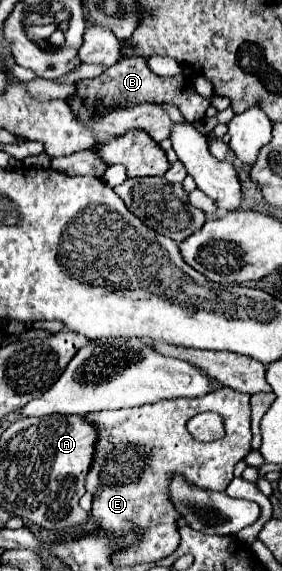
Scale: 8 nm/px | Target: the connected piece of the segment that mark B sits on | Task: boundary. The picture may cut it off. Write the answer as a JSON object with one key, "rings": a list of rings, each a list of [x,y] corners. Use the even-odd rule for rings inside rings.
{"rings":[[[125,57],[121,63],[107,67],[99,77],[77,81],[75,93],[65,101],[79,121],[89,119],[89,115],[95,115],[97,111],[117,111],[141,103],[167,103],[177,107],[187,121],[197,121],[205,117],[209,107],[209,99],[195,93],[193,83],[187,77],[159,77],[149,69],[145,57]]]}

